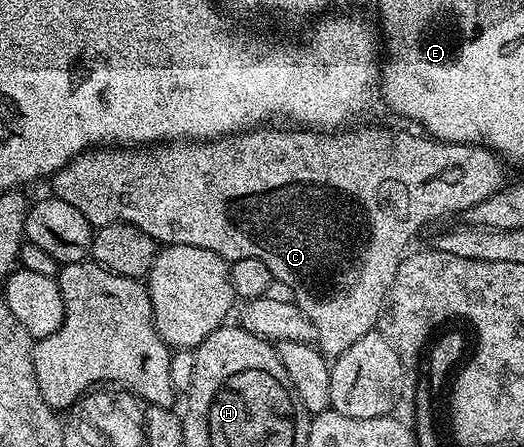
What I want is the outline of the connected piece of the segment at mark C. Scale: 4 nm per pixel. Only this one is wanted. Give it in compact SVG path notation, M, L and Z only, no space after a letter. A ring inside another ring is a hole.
M258 127L247 133L215 141L196 143L158 143L152 147L94 147L81 153L71 163L67 163L51 178L52 196L71 203L89 220L94 227L110 225L112 221L122 221L139 227L151 239L166 245L190 245L215 251L224 261L230 263L239 259L260 259L273 272L273 280L287 283L291 287L293 299L303 315L314 324L317 332L316 344L326 358L335 359L363 335L374 332L381 311L385 307L385 296L399 271L399 263L407 256L409 240L424 225L445 217L448 213L464 213L475 203L483 203L503 187L506 180L502 158L483 145L452 145L438 141L428 135L416 137L413 133L392 133L389 129L359 129L355 133L342 131L308 131L303 127Z

